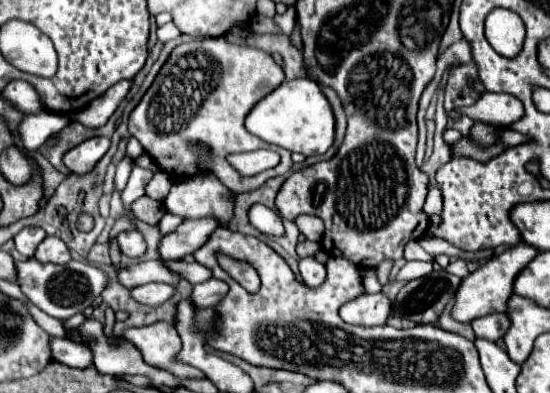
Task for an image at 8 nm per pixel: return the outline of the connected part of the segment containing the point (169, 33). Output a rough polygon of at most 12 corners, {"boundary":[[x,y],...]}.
{"boundary":[[173,22],[158,27],[159,41],[166,43],[181,32]]}

